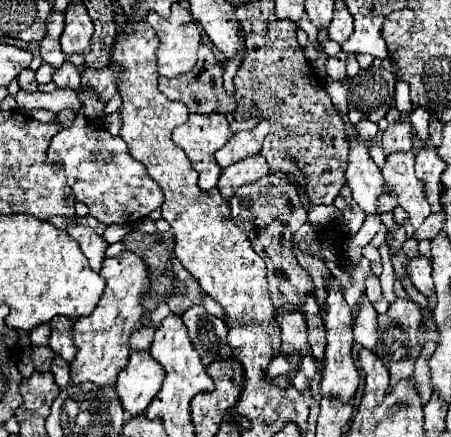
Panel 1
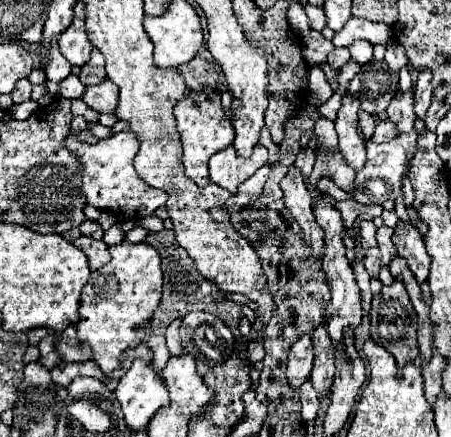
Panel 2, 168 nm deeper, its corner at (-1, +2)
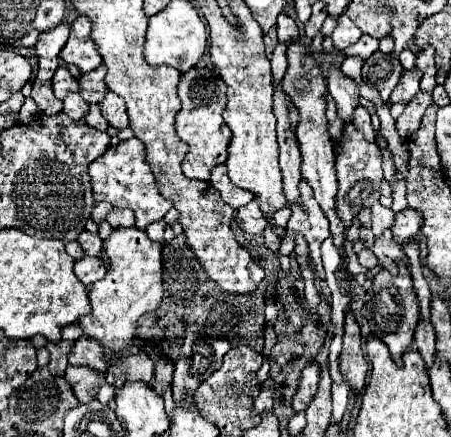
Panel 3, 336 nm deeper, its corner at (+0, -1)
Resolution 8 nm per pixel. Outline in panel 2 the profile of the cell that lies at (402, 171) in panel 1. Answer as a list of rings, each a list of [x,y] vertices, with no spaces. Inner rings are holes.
[[[411,130],[407,134],[399,134],[390,142],[375,144],[373,140],[365,142],[367,148],[367,162],[357,172],[353,180],[353,200],[359,204],[383,204],[383,200],[395,200],[401,196],[401,176],[407,170],[407,162],[411,160],[411,154],[415,154],[415,142],[417,132]]]

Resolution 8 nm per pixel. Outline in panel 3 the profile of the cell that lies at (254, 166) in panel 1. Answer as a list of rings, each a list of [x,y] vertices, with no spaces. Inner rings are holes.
[[[254,197],[248,205],[240,207],[236,211],[236,223],[248,231],[248,233],[256,233],[256,235],[262,235],[264,227],[266,227],[266,219],[262,215],[262,211],[258,209],[258,197]]]

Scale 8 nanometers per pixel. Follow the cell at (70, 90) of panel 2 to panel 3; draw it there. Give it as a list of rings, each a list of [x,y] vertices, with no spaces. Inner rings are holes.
[[[68,93],[62,103],[64,103],[64,113],[66,113],[72,121],[82,119],[84,113],[88,111],[88,103],[82,99],[80,93]]]

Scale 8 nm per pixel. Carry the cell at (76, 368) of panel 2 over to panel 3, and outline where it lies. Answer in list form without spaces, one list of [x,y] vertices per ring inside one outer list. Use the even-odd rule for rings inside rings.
[[[69,365],[64,373],[64,379],[74,389],[78,401],[100,399],[104,405],[108,405],[114,399],[114,387],[108,385],[104,373],[98,373],[96,369]]]

